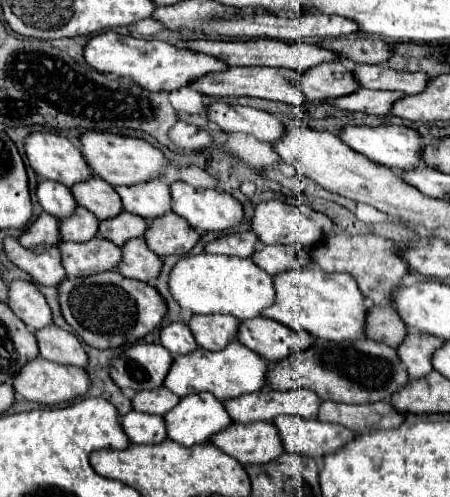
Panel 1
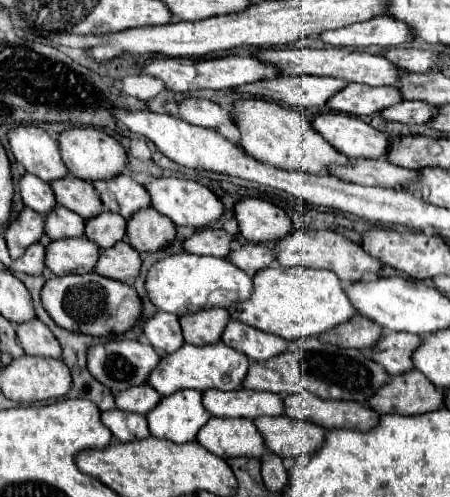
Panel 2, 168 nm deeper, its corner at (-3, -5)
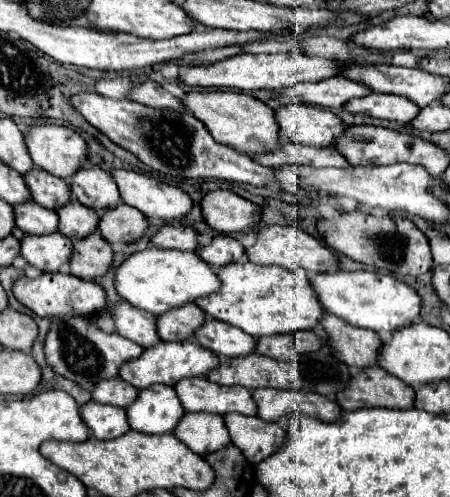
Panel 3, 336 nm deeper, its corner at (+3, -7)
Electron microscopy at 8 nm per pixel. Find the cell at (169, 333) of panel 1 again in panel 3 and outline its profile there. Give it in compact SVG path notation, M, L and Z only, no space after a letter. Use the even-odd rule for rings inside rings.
M122 302L112 308L112 316L118 328L118 334L134 340L142 348L152 348L160 342L158 328L156 328L156 316L150 312L142 312L140 308L132 308L132 304Z

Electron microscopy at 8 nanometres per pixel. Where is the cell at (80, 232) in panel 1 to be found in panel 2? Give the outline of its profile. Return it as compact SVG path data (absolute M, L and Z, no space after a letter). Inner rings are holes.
M56 206L50 214L44 214L44 220L46 220L46 236L50 240L84 236L84 218L74 214L72 210Z

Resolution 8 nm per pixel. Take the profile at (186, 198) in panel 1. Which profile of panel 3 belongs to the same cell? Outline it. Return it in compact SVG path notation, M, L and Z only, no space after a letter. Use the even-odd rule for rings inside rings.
M112 170L112 176L120 188L122 202L138 208L148 218L176 222L190 214L194 206L188 192L178 186L158 182L132 170Z

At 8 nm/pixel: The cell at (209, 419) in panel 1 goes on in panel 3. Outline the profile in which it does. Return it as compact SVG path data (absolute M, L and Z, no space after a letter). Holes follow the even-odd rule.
M154 384L140 392L134 404L126 408L126 414L132 430L144 434L166 434L174 432L186 412L174 388Z

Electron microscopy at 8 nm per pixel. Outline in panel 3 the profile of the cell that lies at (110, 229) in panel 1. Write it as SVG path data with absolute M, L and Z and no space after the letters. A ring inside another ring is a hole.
M78 200L68 202L64 208L56 212L60 216L58 232L64 236L70 236L70 240L74 242L98 232L98 222L100 222L98 212L92 208L84 208L84 204L80 204Z

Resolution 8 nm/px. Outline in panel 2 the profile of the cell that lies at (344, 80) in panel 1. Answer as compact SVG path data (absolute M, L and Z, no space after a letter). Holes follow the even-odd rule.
M348 84L344 90L334 94L328 100L328 108L336 112L346 112L354 116L364 114L380 114L382 110L404 102L402 94L394 86L364 86L364 84Z

